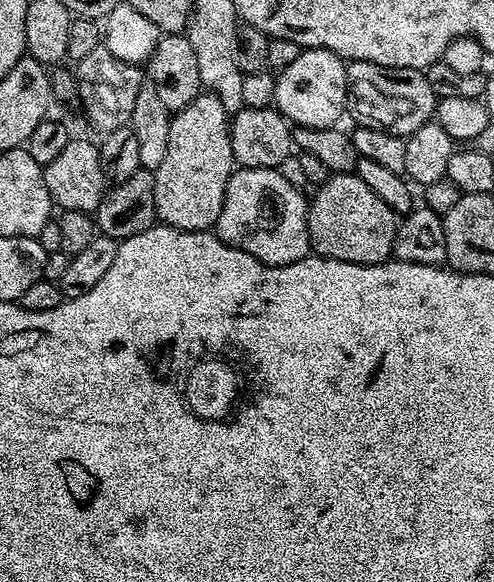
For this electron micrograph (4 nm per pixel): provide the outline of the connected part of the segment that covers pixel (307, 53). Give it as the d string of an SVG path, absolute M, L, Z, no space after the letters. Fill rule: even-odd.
M323 49L301 50L298 61L276 75L274 106L289 124L296 127L319 129L336 127L344 111L344 98L349 98L348 73L345 60L333 51Z

